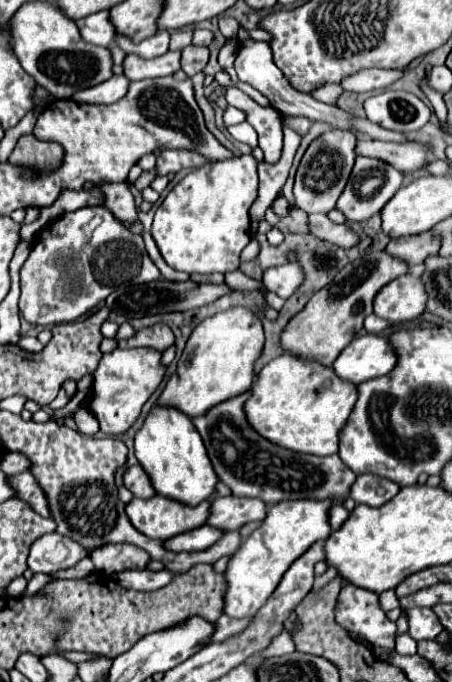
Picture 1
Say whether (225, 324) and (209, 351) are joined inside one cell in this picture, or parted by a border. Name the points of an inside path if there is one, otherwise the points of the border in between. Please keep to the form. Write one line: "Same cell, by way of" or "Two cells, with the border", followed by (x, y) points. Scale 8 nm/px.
Same cell, by way of (210, 351)

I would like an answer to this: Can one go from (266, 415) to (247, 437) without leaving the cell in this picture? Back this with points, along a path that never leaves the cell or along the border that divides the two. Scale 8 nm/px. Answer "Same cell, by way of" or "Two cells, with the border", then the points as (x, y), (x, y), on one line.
Two cells, with the border (244, 411), (246, 421), (250, 424), (250, 427), (253, 427), (254, 431), (258, 432), (258, 435), (270, 440), (270, 442)

